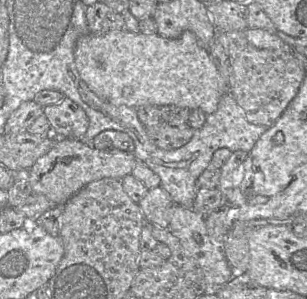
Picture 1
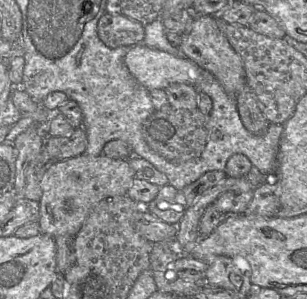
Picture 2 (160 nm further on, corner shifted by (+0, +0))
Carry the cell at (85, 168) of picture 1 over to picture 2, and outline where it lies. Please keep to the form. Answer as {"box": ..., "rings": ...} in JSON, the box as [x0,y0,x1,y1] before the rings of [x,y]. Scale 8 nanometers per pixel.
{"box":[38,156,134,237],"rings":[[[79,156],[52,162],[41,179],[42,196],[39,200],[38,224],[41,232],[51,237],[75,236],[90,210],[100,201],[126,195],[134,172],[127,159],[107,156]]]}

